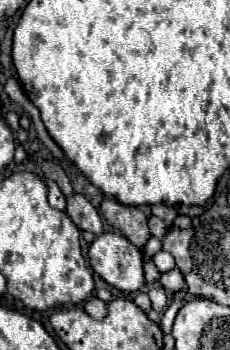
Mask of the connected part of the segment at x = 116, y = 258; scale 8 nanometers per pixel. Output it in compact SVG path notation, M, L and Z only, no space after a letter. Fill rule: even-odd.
M115 232L99 234L89 246L91 268L121 292L143 288L143 254L125 236Z

